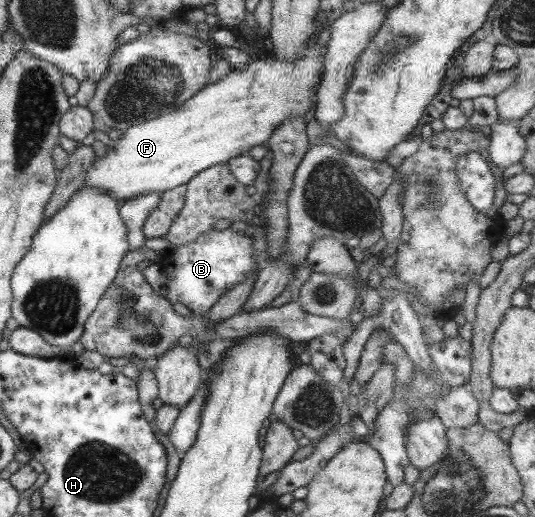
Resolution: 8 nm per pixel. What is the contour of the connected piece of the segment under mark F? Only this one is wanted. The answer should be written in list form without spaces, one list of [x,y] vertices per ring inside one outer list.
[[[316,42],[303,50],[301,58],[295,62],[253,58],[244,70],[229,71],[229,74],[217,82],[206,84],[197,94],[187,99],[183,106],[177,106],[176,110],[124,130],[123,138],[114,142],[113,149],[108,147],[107,155],[97,158],[88,167],[82,188],[108,190],[113,198],[123,203],[145,193],[163,193],[176,186],[186,185],[199,172],[248,154],[253,146],[265,145],[281,123],[291,117],[305,117],[311,110],[313,96],[324,77],[325,56],[327,45]]]

